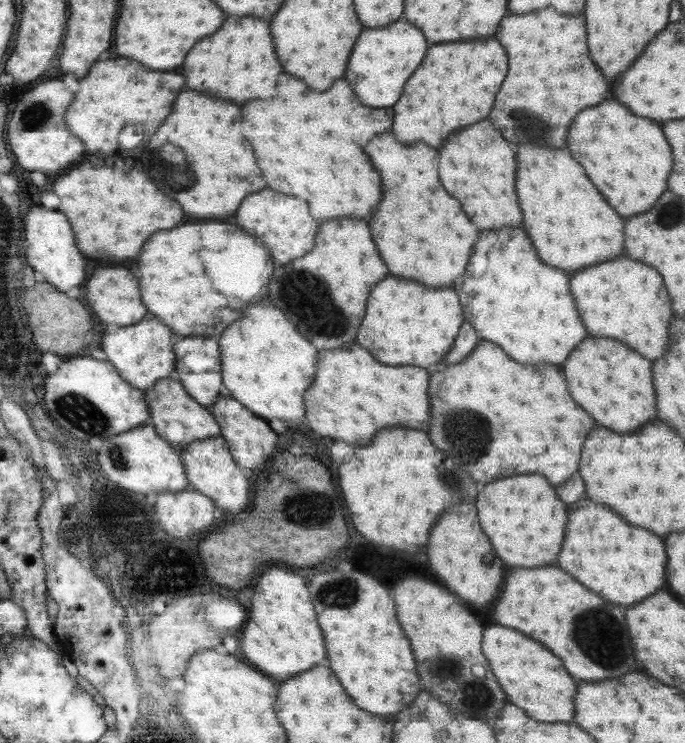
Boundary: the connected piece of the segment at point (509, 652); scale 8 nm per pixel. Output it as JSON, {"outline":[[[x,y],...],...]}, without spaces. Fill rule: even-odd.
{"outline":[[[502,626],[484,628],[482,652],[494,664],[494,676],[502,680],[502,688],[510,692],[510,702],[526,708],[530,716],[547,723],[570,723],[576,714],[575,696],[578,682],[564,670],[562,660],[548,652],[536,640]]]}

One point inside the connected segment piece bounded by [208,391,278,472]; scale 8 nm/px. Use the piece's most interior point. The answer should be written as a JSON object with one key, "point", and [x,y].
{"point":[251,441]}

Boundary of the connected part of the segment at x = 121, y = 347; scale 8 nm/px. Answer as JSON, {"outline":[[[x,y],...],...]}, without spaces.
{"outline":[[[154,314],[145,316],[138,324],[127,327],[110,327],[102,338],[101,349],[107,356],[107,361],[117,368],[117,371],[134,388],[145,391],[154,386],[158,380],[174,377],[176,370],[176,354],[172,352],[172,331],[162,324]]]}

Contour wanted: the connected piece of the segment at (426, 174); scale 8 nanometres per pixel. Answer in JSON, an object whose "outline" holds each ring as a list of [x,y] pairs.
{"outline":[[[392,130],[370,140],[366,152],[370,152],[370,160],[374,160],[374,170],[382,172],[382,188],[386,188],[386,200],[374,210],[370,228],[374,228],[374,240],[378,240],[378,248],[382,248],[382,256],[386,256],[386,264],[390,264],[390,274],[408,280],[414,278],[430,288],[450,286],[464,272],[470,250],[478,240],[478,230],[462,212],[460,202],[442,188],[438,178],[438,152],[420,142],[404,146],[394,138]]]}

